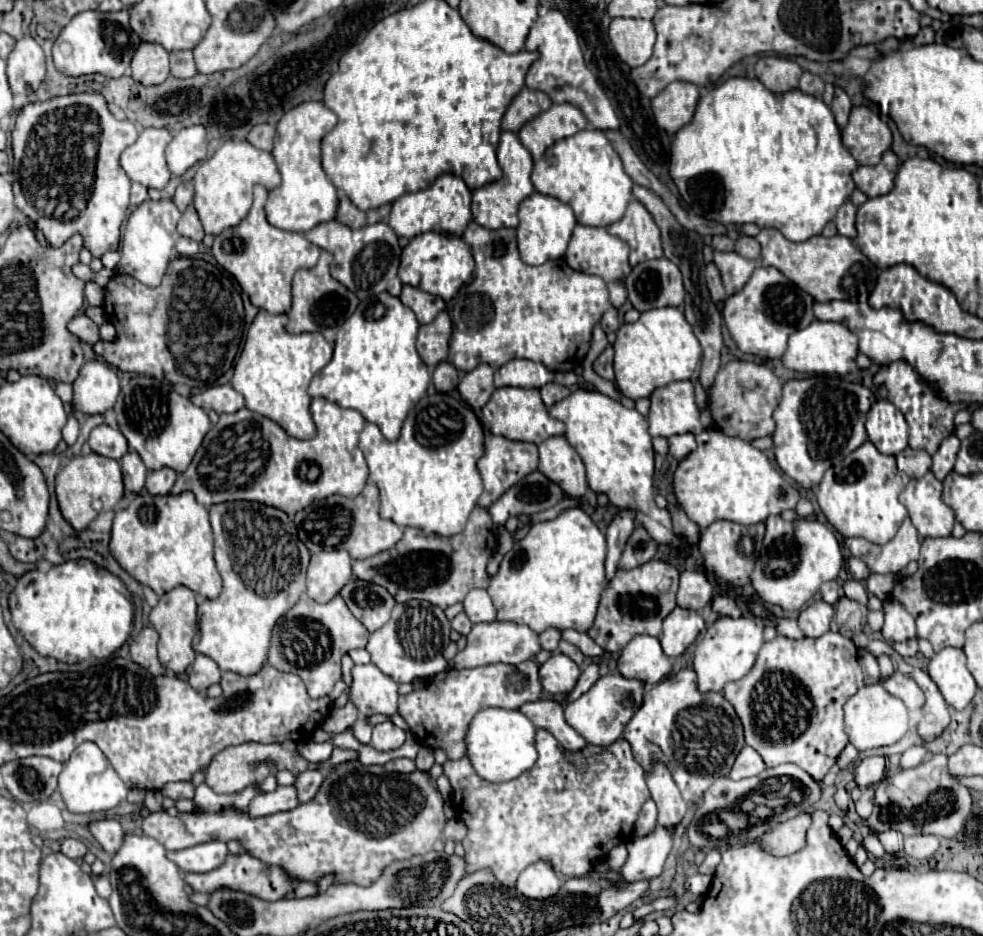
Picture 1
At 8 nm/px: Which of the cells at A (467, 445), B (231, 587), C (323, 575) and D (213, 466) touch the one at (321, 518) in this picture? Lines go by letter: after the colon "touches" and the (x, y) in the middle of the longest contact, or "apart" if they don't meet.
A: touches (379, 508)
B: touches (298, 535)
C: touches (340, 549)
D: touches (329, 496)

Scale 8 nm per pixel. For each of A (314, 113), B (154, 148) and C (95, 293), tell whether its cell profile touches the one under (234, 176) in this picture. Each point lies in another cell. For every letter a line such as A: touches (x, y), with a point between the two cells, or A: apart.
A: touches (278, 171)
B: apart
C: apart

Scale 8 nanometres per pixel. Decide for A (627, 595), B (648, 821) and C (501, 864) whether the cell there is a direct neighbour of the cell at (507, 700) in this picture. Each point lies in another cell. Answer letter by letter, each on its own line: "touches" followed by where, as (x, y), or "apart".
A: apart
B: apart
C: touches (457, 758)

